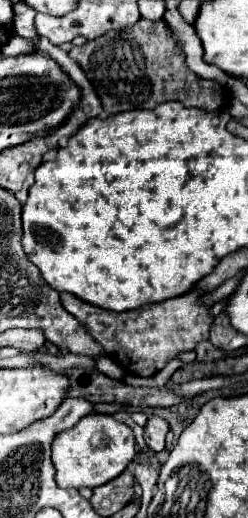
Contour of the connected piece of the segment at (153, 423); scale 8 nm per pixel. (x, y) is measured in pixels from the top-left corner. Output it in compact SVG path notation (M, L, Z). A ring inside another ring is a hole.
M151 416L147 426L145 426L145 442L147 442L147 446L157 454L163 452L167 432L169 432L169 424L159 416Z

